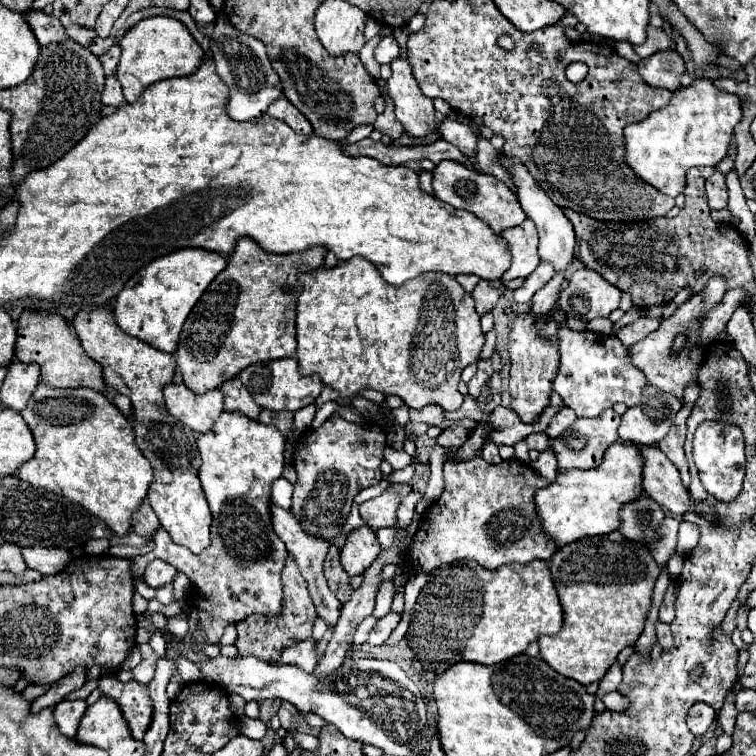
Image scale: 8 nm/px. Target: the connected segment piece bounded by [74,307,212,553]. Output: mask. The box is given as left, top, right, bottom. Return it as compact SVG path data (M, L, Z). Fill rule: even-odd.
M98 307L98 309L84 309L76 315L74 321L76 333L82 341L84 351L102 365L104 371L104 381L108 387L112 387L116 393L120 395L128 395L132 401L132 421L134 421L134 433L136 433L136 443L140 447L140 451L144 453L144 457L152 463L154 467L154 481L150 483L148 489L148 501L154 509L154 513L160 519L160 525L168 531L170 539L182 547L188 547L192 553L202 553L208 545L210 545L210 523L212 523L212 515L204 497L204 491L200 487L198 481L198 469L200 469L200 457L198 457L198 449L196 449L196 433L192 429L188 429L186 425L182 425L178 419L174 419L166 405L164 405L164 385L172 383L172 377L176 373L176 359L170 353L158 351L154 347L150 347L148 343L124 333L116 323L114 323L114 315L110 309Z

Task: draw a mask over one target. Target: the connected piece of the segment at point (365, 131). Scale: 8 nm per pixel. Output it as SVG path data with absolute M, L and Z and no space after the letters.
M358 125L358 127L346 137L346 141L348 141L348 143L356 143L356 141L360 141L360 139L364 139L364 137L370 137L372 131L374 131L372 125Z

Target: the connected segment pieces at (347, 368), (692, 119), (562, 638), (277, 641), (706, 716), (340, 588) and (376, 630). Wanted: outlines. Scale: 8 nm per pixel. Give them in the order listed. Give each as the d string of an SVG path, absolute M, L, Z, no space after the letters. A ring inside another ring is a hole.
M352 257L332 269L302 273L300 283L304 289L296 307L296 359L302 375L318 373L324 385L338 391L342 399L352 399L364 389L376 389L384 395L402 397L414 409L422 409L428 403L438 403L446 411L460 409L464 401L464 395L458 391L460 373L464 367L480 361L486 337L472 295L454 277L430 271L394 287L382 279L370 261Z
M698 79L692 85L674 91L672 101L664 109L652 111L644 121L624 129L624 161L648 185L664 195L676 197L684 191L690 167L714 167L726 157L732 131L740 119L742 111L736 95L716 89L712 81Z
M620 531L564 545L548 565L564 611L564 625L556 635L538 637L540 657L564 677L574 677L582 685L598 683L618 653L640 637L660 569L644 545L628 541Z
M292 557L286 559L286 567L282 571L282 585L284 585L284 611L278 619L254 615L254 617L246 617L244 621L240 621L236 625L236 629L238 629L238 639L236 639L238 655L256 655L258 659L272 663L272 661L278 661L282 649L312 637L312 627L314 627L314 621L318 619L318 615L316 615L316 609L310 601L306 581L302 579L302 575L296 567L296 561Z
M694 703L686 715L686 725L694 735L704 735L710 731L714 719L716 719L716 711L710 705Z
M332 545L328 555L326 555L326 561L324 561L324 575L328 579L328 587L330 591L338 597L340 603L346 603L352 595L352 585L350 585L350 577L348 573L342 569L340 565L340 549L338 545Z
M388 613L386 617L378 619L378 623L372 627L366 643L372 645L372 647L374 645L382 645L388 639L388 635L394 631L394 627L398 625L398 621L400 621L400 615L396 615L396 613Z

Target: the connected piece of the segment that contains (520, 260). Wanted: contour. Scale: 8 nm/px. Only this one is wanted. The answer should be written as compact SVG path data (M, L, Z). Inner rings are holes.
M530 219L524 221L524 225L506 229L502 237L508 243L508 249L512 253L510 269L500 277L500 283L506 283L516 277L528 277L540 263L538 259L538 233Z

